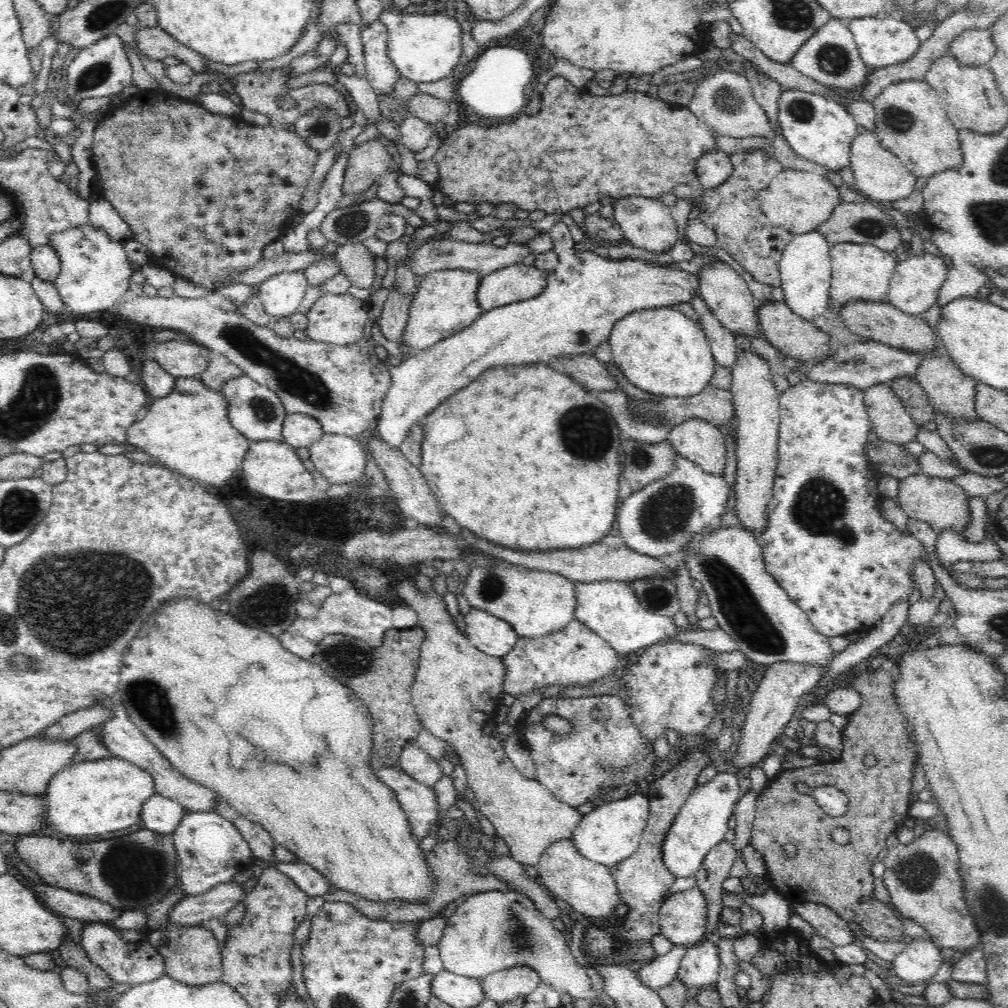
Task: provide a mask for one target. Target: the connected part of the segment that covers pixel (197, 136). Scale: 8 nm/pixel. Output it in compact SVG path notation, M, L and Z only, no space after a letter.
M137 91L131 97L113 108L95 126L91 145L91 162L96 175L93 180L104 188L100 194L112 203L118 214L132 229L132 239L147 246L150 252L150 262L172 271L177 276L185 278L207 290L216 290L231 281L231 274L236 271L251 269L254 264L264 258L263 250L267 244L278 240L280 233L288 226L291 216L300 211L300 200L313 174L318 160L318 151L310 147L304 139L300 139L291 127L286 129L274 128L271 124L255 127L247 122L232 120L232 118L208 112L204 107L194 105L189 101L173 97L162 91Z

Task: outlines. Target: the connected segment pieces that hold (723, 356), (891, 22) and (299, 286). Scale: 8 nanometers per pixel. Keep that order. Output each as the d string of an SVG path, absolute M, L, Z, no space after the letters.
M700 293L694 296L692 308L698 313L699 322L704 329L716 363L722 367L733 368L737 352L735 334L712 314Z
M892 14L880 19L875 17L854 19L848 24L848 27L854 36L862 60L869 68L878 69L903 63L910 56L914 56L914 52L918 52L920 48L921 42L915 30Z
M304 271L279 272L258 287L265 311L272 317L292 315L309 285Z

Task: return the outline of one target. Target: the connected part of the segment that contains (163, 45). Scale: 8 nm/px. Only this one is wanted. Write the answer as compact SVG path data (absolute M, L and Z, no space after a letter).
M160 26L153 28L137 28L135 32L136 51L141 57L152 60L163 60L174 57L182 63L190 65L196 73L208 73L208 58L196 50L176 41Z

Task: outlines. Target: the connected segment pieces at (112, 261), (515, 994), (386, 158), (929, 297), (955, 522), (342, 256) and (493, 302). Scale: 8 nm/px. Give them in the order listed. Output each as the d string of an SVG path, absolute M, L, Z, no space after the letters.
M90 223L79 227L67 228L52 233L47 244L54 248L61 262L61 269L53 285L64 300L66 311L73 315L112 310L122 296L130 289L130 276L134 268L124 249L123 241L114 241L102 230Z
M518 965L492 973L481 980L485 999L500 1004L516 998L528 998L541 983L540 975L532 968Z
M377 138L354 147L348 154L343 194L358 195L389 173L392 156Z
M925 252L920 255L911 255L910 258L895 266L885 300L906 314L922 314L936 304L939 298L939 288L946 280L948 273L949 269L942 257Z
M922 473L912 474L912 476L899 481L897 505L904 510L909 518L927 522L936 534L940 534L944 530L955 530L963 535L966 524L971 519L969 498L962 487L952 483L949 479Z
M363 243L340 245L335 252L341 272L352 286L367 290L376 280L376 262L373 255Z
M520 262L483 276L478 286L476 300L483 311L488 311L492 308L538 296L541 292L544 292L546 284L547 276L538 270L538 267L534 267L534 265L526 266Z

